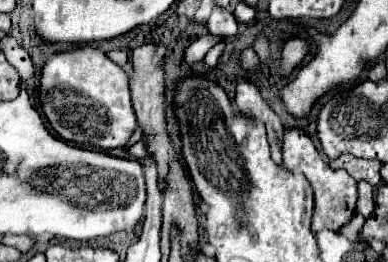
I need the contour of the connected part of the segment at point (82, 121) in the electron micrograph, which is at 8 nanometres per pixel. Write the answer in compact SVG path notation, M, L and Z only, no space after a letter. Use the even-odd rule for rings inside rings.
M92 45L50 55L40 71L38 99L56 135L76 147L118 149L128 143L136 129L128 75Z

